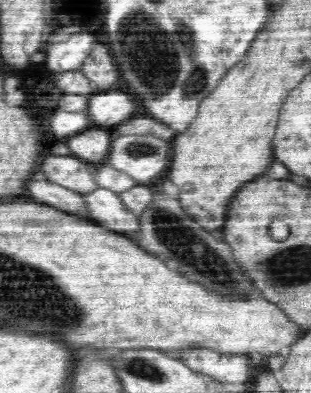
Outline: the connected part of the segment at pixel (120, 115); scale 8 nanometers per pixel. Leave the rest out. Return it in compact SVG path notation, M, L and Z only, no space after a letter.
M112 90L106 94L96 94L90 98L88 114L90 122L97 128L108 128L112 124L120 124L124 120L130 120L140 116L142 108L138 108L138 102L120 90Z

